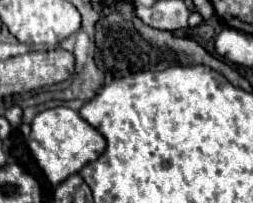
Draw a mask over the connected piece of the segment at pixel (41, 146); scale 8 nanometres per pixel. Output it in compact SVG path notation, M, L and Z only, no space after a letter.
M55 107L35 115L31 123L31 135L27 141L37 165L41 167L41 171L53 187L57 187L69 175L79 173L81 167L85 167L87 163L95 161L105 151L105 143L105 137L97 129L93 129L77 111L69 107Z

